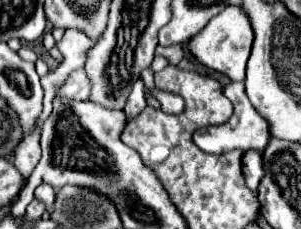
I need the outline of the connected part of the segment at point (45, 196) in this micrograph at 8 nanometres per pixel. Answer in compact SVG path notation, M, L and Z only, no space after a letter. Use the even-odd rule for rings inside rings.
M49 184L37 186L35 188L35 198L39 198L47 206L47 210L49 210L53 206L53 202L55 202L55 190L53 190L53 186L49 186Z

